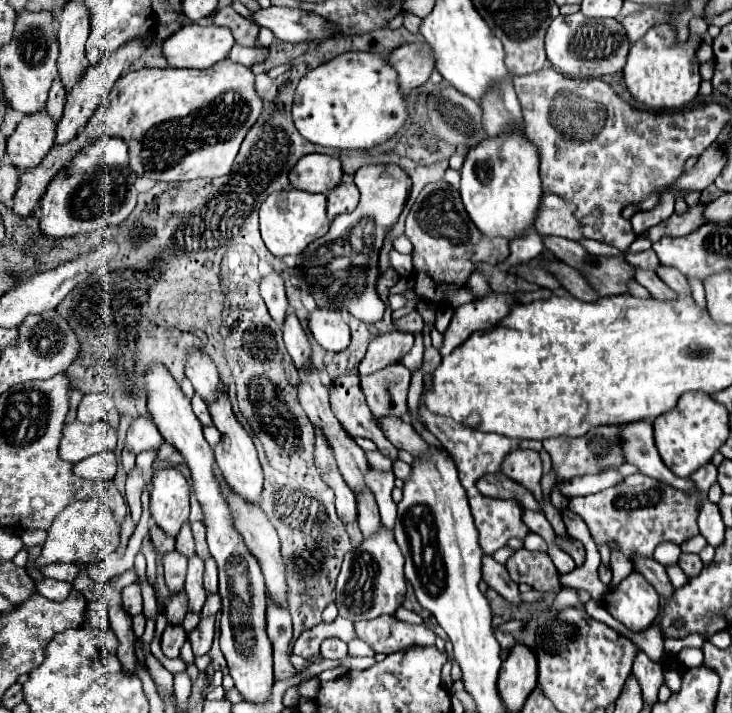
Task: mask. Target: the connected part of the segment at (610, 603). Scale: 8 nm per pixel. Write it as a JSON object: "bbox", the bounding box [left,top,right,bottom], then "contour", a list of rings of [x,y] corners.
{"bbox":[602,571,660,631],"contour":[[[634,571],[620,583],[618,589],[606,595],[602,605],[630,631],[646,631],[660,611],[658,601],[656,589]]]}

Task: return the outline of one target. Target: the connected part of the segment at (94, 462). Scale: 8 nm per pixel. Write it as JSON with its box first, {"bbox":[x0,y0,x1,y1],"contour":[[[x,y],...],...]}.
{"bbox":[72,451,114,481],"contour":[[[102,451],[102,453],[96,453],[94,457],[82,459],[80,463],[74,463],[72,473],[88,481],[114,479],[114,451]]]}

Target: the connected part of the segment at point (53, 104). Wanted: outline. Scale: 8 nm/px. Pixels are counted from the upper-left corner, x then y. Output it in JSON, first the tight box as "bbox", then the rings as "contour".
{"bbox":[48,79,66,121],"contour":[[[56,79],[54,85],[52,85],[52,89],[50,89],[50,97],[48,97],[48,111],[50,111],[50,115],[52,115],[54,121],[58,121],[62,117],[64,99],[66,99],[64,87],[60,85],[60,79]]]}

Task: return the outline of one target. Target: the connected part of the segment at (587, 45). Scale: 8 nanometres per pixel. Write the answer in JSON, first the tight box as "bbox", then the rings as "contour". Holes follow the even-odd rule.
{"bbox":[546,13,630,79],"contour":[[[574,13],[566,17],[560,15],[550,23],[550,29],[546,33],[546,55],[550,63],[562,75],[572,79],[620,73],[626,63],[628,49],[630,49],[630,41],[616,19],[590,21],[582,13]],[[584,57],[596,57],[596,59],[584,59]]]}

